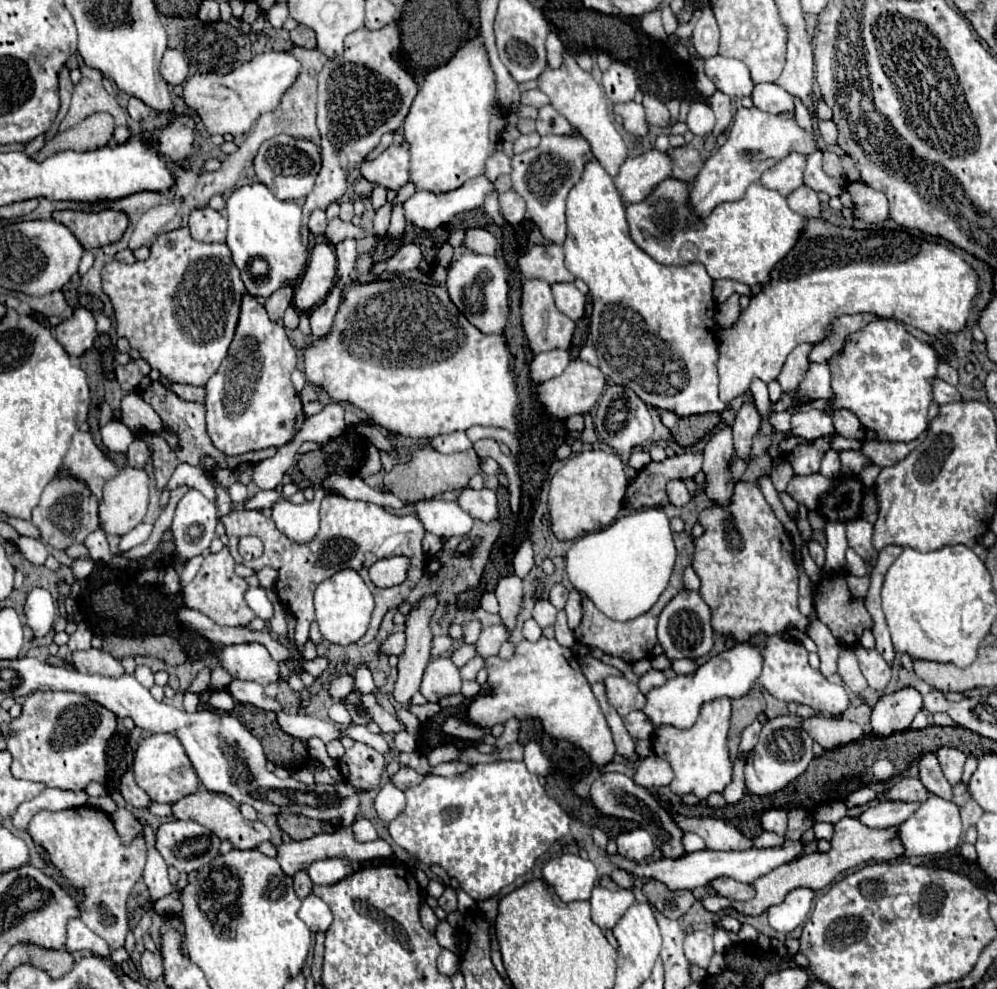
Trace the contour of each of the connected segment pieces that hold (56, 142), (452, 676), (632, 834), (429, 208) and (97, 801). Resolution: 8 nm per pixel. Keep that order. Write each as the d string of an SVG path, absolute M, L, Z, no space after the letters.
M94 113L86 117L82 123L74 125L72 129L58 133L52 141L46 141L46 145L34 155L34 159L40 163L60 151L94 151L104 147L112 139L114 131L114 119L108 113Z
M448 657L432 659L424 671L420 693L430 701L438 703L442 697L460 693L460 673L458 667Z
M644 829L622 833L616 837L616 843L618 843L618 853L632 861L644 861L654 851L652 839Z
M478 177L462 185L462 189L434 195L430 191L416 191L408 201L404 201L404 219L420 229L436 229L450 221L456 213L478 209L484 203L486 193L492 191L492 183L486 177Z
M104 795L104 797L90 797L90 799L86 801L86 807L100 809L100 811L104 811L104 813L108 813L108 815L116 811L116 803L112 801L110 795Z

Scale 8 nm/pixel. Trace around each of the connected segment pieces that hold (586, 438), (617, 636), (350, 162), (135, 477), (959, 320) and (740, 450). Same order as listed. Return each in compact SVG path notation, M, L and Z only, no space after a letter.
M584 413L584 421L586 421L586 427L584 427L584 431L582 431L582 443L586 443L586 445L596 445L596 443L598 443L598 437L596 437L596 431L594 431L590 413Z
M684 531L682 533L674 533L674 543L676 543L676 549L678 549L678 559L676 559L676 565L674 565L674 573L672 573L672 579L666 587L666 593L662 593L662 597L656 601L656 605L644 613L642 617L636 617L632 621L614 621L610 617L606 617L588 597L582 599L582 609L584 609L584 615L582 615L582 623L580 627L576 629L576 641L584 643L584 645L592 645L592 647L598 647L600 651L608 653L608 655L614 655L614 657L620 657L624 659L626 663L636 663L640 659L646 659L646 657L652 657L652 649L654 645L658 643L656 639L656 623L658 623L658 615L660 611L668 605L668 601L672 597L676 597L680 591L684 591L684 583L682 583L682 571L692 563L694 559L694 541L690 539L690 535L686 535Z
M400 19L370 31L366 27L352 31L344 39L344 55L326 61L318 77L318 129L322 135L322 169L314 191L304 203L302 239L308 245L308 215L312 209L326 209L348 191L348 175L362 163L384 133L394 133L404 123L410 105L418 93L412 73L396 59L400 51Z
M132 467L120 469L118 475L112 477L110 481L106 481L106 485L104 485L104 495L98 505L100 527L108 535L124 535L124 533L132 531L136 525L142 523L142 519L146 515L148 491L150 491L150 483L148 483L148 475L144 469L132 469Z
M824 217L806 219L806 227L800 233L792 251L776 263L770 273L770 281L750 297L750 305L740 311L738 321L732 327L720 329L718 335L718 377L720 399L732 401L750 391L750 383L760 379L764 383L774 381L788 353L804 343L820 343L828 337L828 325L842 315L872 313L882 319L896 319L904 325L916 327L928 335L956 333L966 327L968 311L972 307L974 293L978 289L978 277L968 263L944 247L942 243L928 243L902 229L872 229L858 231L838 227Z
M744 403L736 423L732 427L732 435L734 435L734 453L740 461L748 461L750 459L750 449L752 449L752 441L756 437L760 429L760 415L756 411L756 407L752 403Z

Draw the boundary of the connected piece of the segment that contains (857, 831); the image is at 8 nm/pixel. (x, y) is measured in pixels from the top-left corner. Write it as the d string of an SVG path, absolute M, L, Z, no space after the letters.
M844 817L840 819L836 825L834 825L834 837L832 837L832 847L830 851L826 853L810 853L810 855L802 855L762 877L758 877L754 883L752 883L752 889L754 889L754 897L748 899L748 901L734 901L734 899L728 899L728 897L722 897L722 895L706 895L700 899L702 907L710 913L720 913L720 911L726 911L726 909L734 909L742 915L752 915L752 917L758 917L762 913L766 913L770 907L778 905L784 901L786 893L794 891L794 889L800 889L800 887L808 887L812 891L820 891L824 887L828 887L840 873L846 873L848 869L856 867L860 861L868 861L868 859L874 859L874 861L890 861L890 859L896 859L902 855L902 845L900 841L896 839L896 827L888 827L888 829L870 829L866 825L862 825L860 821L856 819L850 819L850 817Z

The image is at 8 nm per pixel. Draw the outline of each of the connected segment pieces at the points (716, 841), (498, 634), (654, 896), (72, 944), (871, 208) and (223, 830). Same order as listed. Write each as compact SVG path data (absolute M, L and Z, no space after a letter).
M672 813L674 821L682 831L692 831L700 835L706 843L708 851L734 851L734 849L750 849L754 839L742 835L734 825L714 819L714 817L684 817Z
M502 625L482 629L480 639L476 643L476 655L482 657L482 659L498 655L498 649L506 639L510 639L510 631L506 627L502 627Z
M654 879L646 881L642 891L648 897L650 905L654 905L668 919L680 919L696 901L690 891L672 891Z
M74 919L74 921L70 921L70 925L68 925L66 951L72 953L72 951L82 951L82 949L88 949L88 951L92 951L94 955L104 957L106 963L112 963L112 961L110 961L110 949L108 949L108 945L106 945L106 941L102 941L98 935L94 935L80 919Z
M848 183L848 193L856 205L854 217L864 223L882 223L890 219L888 199L884 193L870 189L866 183Z
M198 791L198 793L190 795L190 797L184 797L176 805L172 805L172 811L174 811L176 819L192 819L192 821L198 821L200 825L204 825L212 833L216 833L220 839L230 839L236 849L252 849L258 843L270 839L270 831L268 831L268 827L264 823L260 823L260 821L246 821L240 815L240 809L236 805L232 805L230 801L226 801L218 793Z

